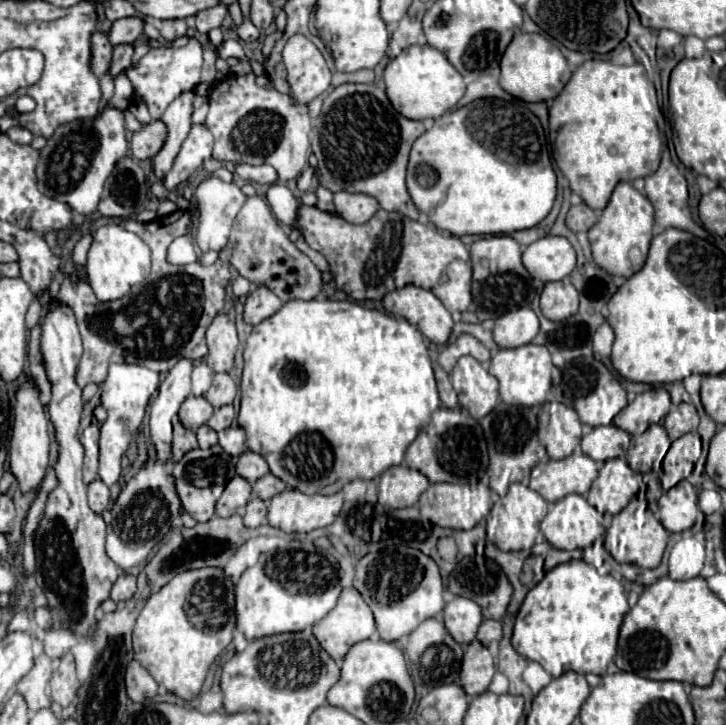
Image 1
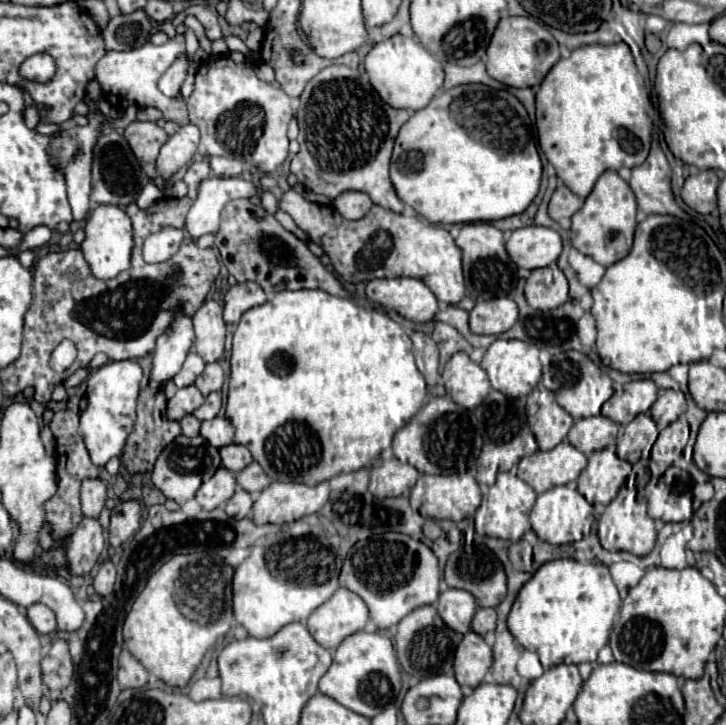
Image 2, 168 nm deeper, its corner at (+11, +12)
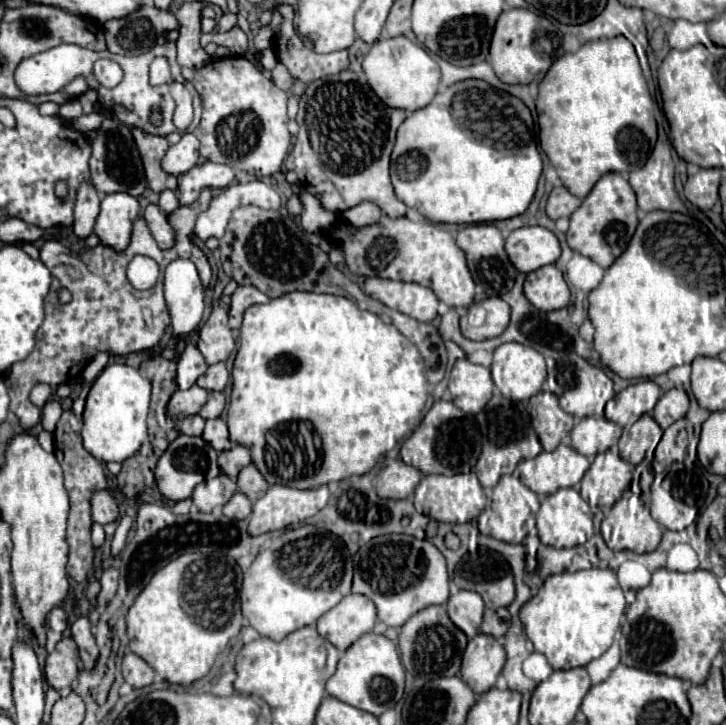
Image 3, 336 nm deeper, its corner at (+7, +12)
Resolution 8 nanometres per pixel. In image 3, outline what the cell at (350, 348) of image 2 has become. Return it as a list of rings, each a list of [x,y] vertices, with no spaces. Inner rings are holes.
[[[295,291],[284,294],[280,298],[274,298],[266,304],[256,304],[248,308],[244,314],[238,344],[240,348],[238,348],[231,372],[232,398],[228,406],[230,440],[250,450],[254,464],[258,466],[262,476],[268,480],[268,484],[284,484],[284,486],[308,490],[308,488],[318,488],[334,480],[344,480],[352,474],[366,474],[376,466],[380,456],[390,452],[398,444],[398,440],[408,436],[422,420],[420,416],[428,398],[428,380],[424,376],[424,360],[418,348],[406,336],[402,336],[392,324],[384,324],[378,314],[360,310],[356,304],[352,304],[344,296]]]

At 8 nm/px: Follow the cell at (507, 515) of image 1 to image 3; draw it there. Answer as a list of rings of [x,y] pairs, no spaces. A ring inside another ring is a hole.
[[[518,474],[502,476],[500,482],[494,486],[492,496],[487,494],[485,489],[484,491],[490,504],[486,506],[477,518],[480,533],[485,536],[498,538],[498,540],[504,540],[504,542],[510,542],[510,544],[522,542],[524,536],[526,536],[526,520],[528,520],[534,512],[538,512],[538,508],[540,508],[538,496],[520,482]]]

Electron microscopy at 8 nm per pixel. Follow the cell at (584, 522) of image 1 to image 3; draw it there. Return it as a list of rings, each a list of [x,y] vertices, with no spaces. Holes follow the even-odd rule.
[[[560,488],[554,494],[544,496],[536,516],[536,528],[542,544],[554,546],[554,548],[572,548],[572,546],[584,544],[592,536],[592,510],[588,502],[580,498],[576,488]]]

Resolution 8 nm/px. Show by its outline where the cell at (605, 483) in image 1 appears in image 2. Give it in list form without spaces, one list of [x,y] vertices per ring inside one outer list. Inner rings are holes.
[[[604,448],[588,458],[588,466],[578,478],[578,492],[590,504],[608,504],[624,486],[632,466],[616,456],[614,448]]]

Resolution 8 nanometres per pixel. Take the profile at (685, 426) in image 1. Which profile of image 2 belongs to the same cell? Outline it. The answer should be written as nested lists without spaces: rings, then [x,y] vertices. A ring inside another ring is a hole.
[[[666,390],[650,408],[650,416],[654,418],[658,430],[664,430],[684,412],[686,412],[686,398],[680,390]]]

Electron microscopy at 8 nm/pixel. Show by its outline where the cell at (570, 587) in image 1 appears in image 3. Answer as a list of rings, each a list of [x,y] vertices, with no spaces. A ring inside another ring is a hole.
[[[564,570],[544,580],[538,594],[520,610],[520,622],[524,624],[524,632],[532,640],[534,650],[544,654],[554,670],[562,670],[586,666],[590,660],[600,658],[612,646],[624,610],[626,600],[614,570]]]

